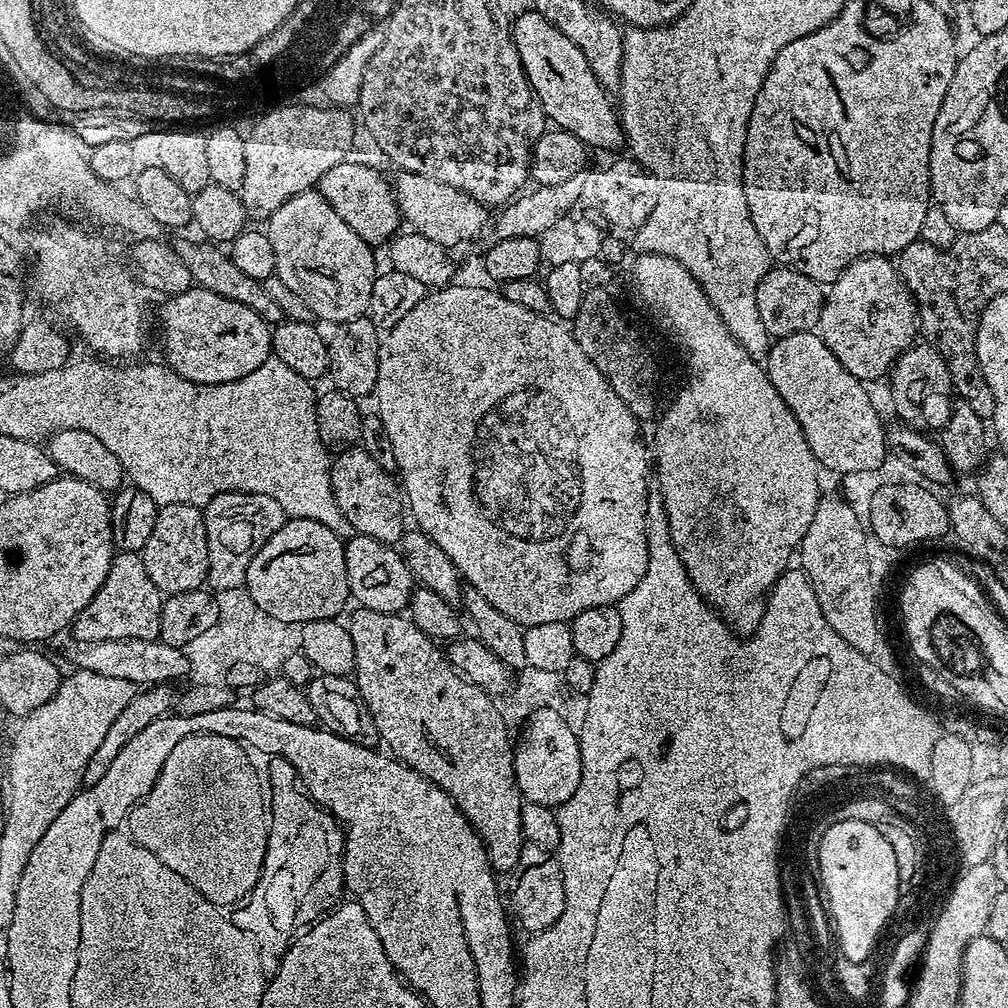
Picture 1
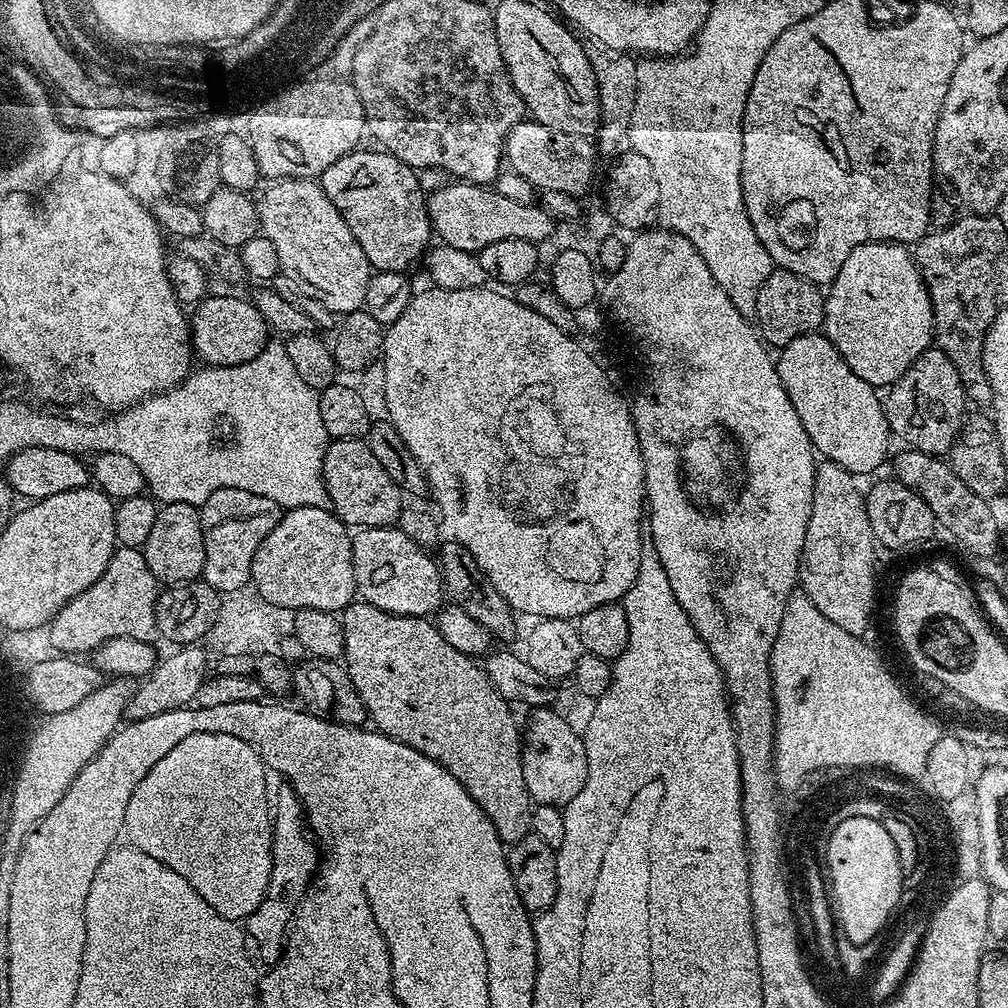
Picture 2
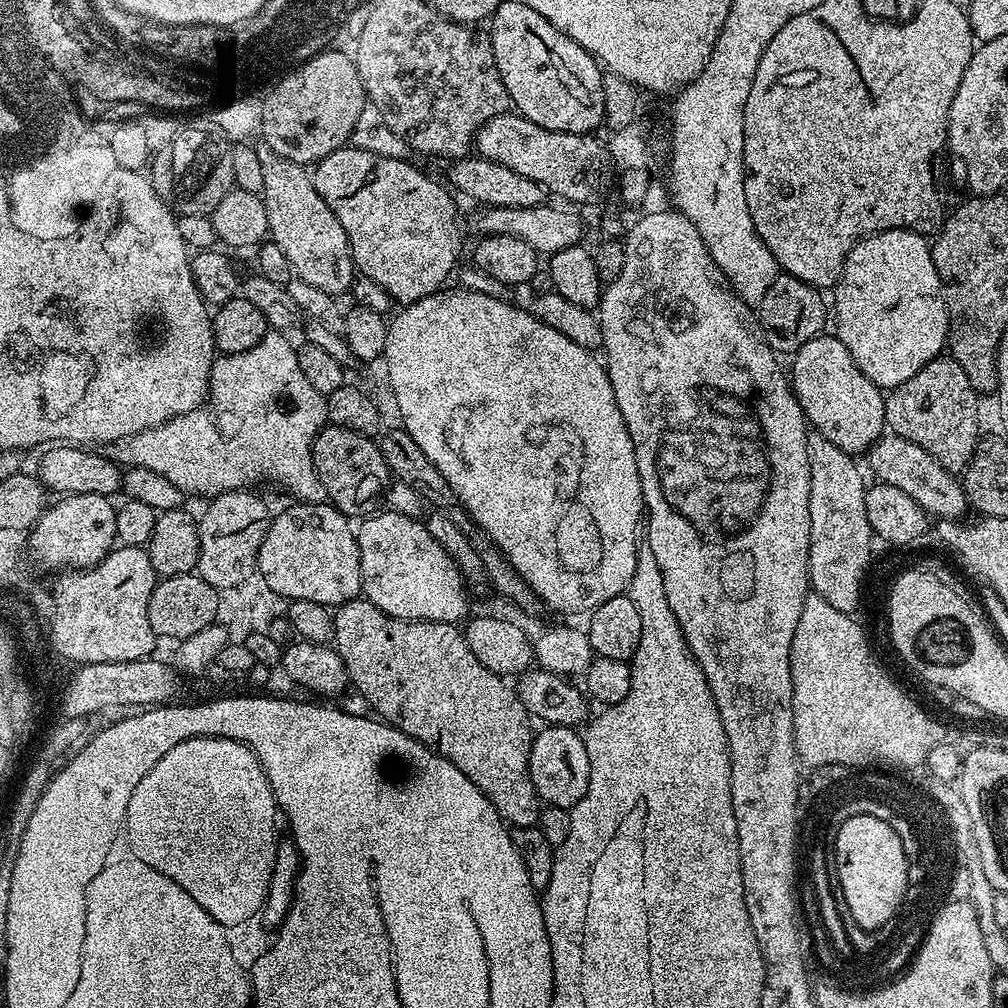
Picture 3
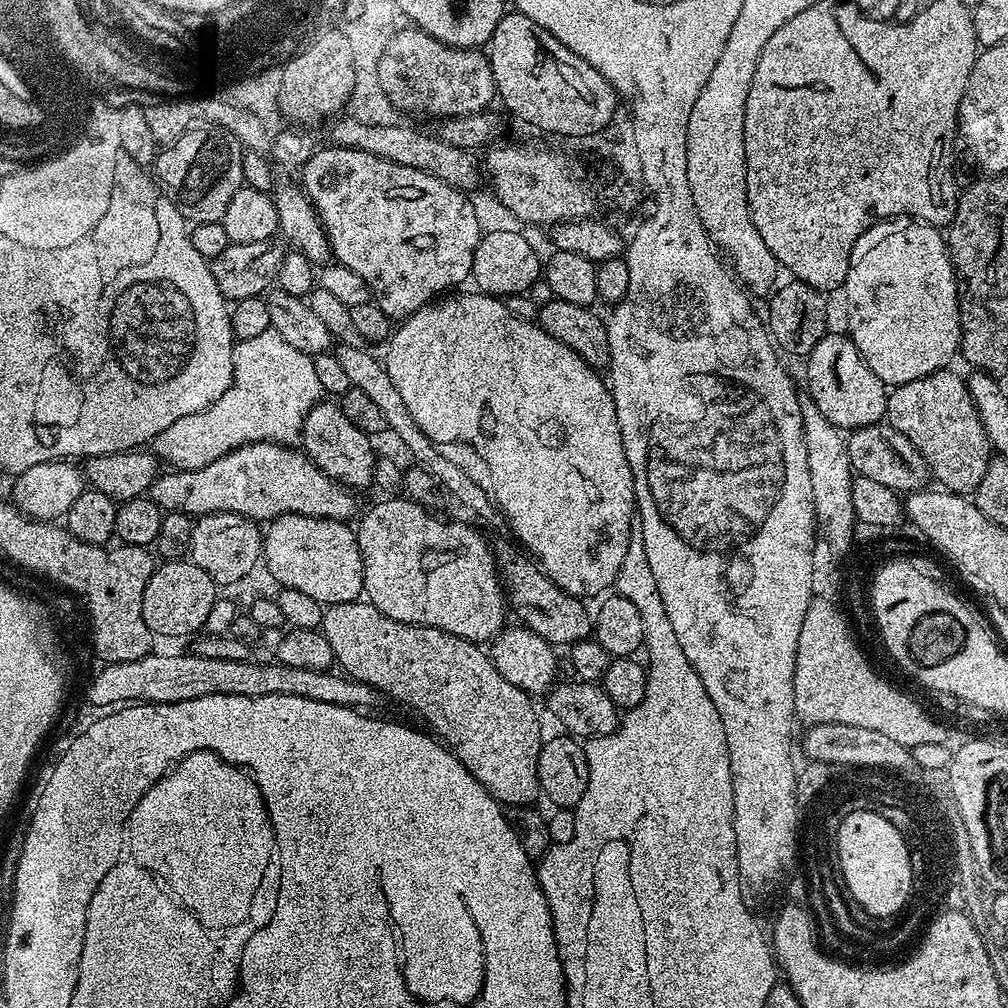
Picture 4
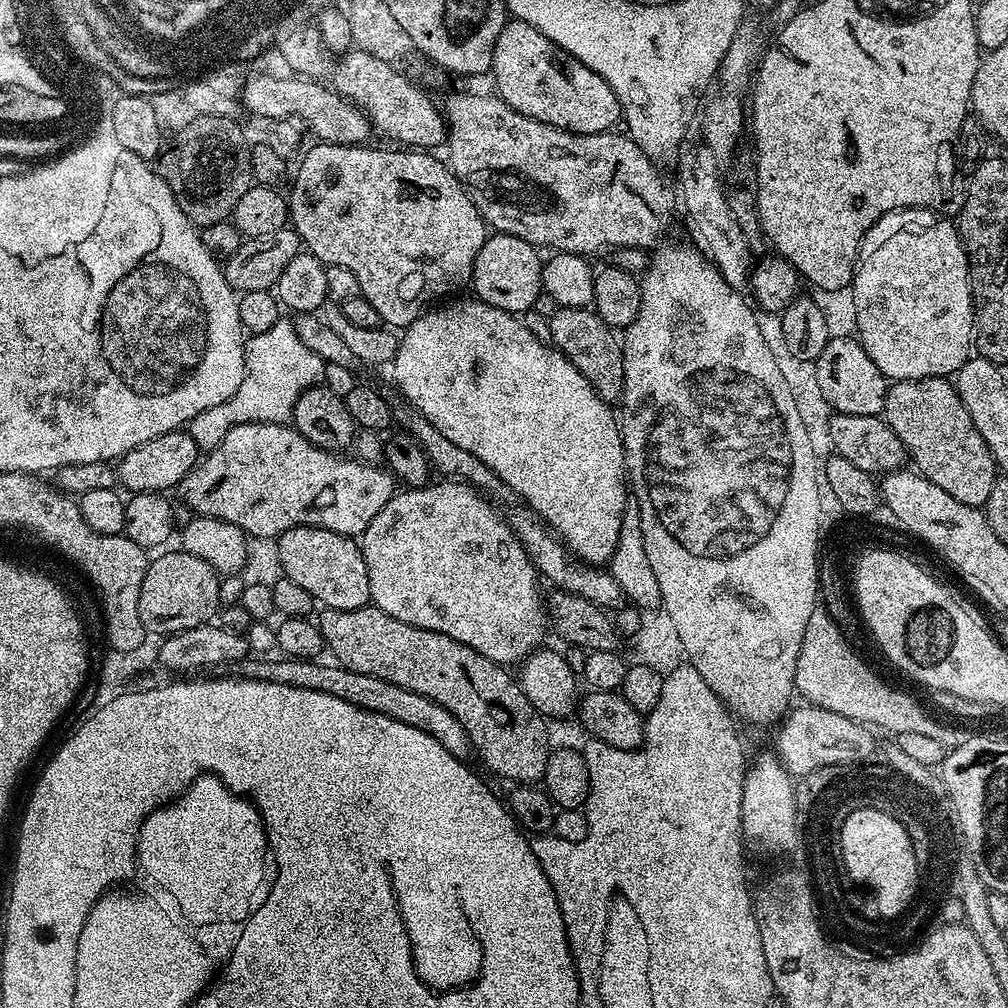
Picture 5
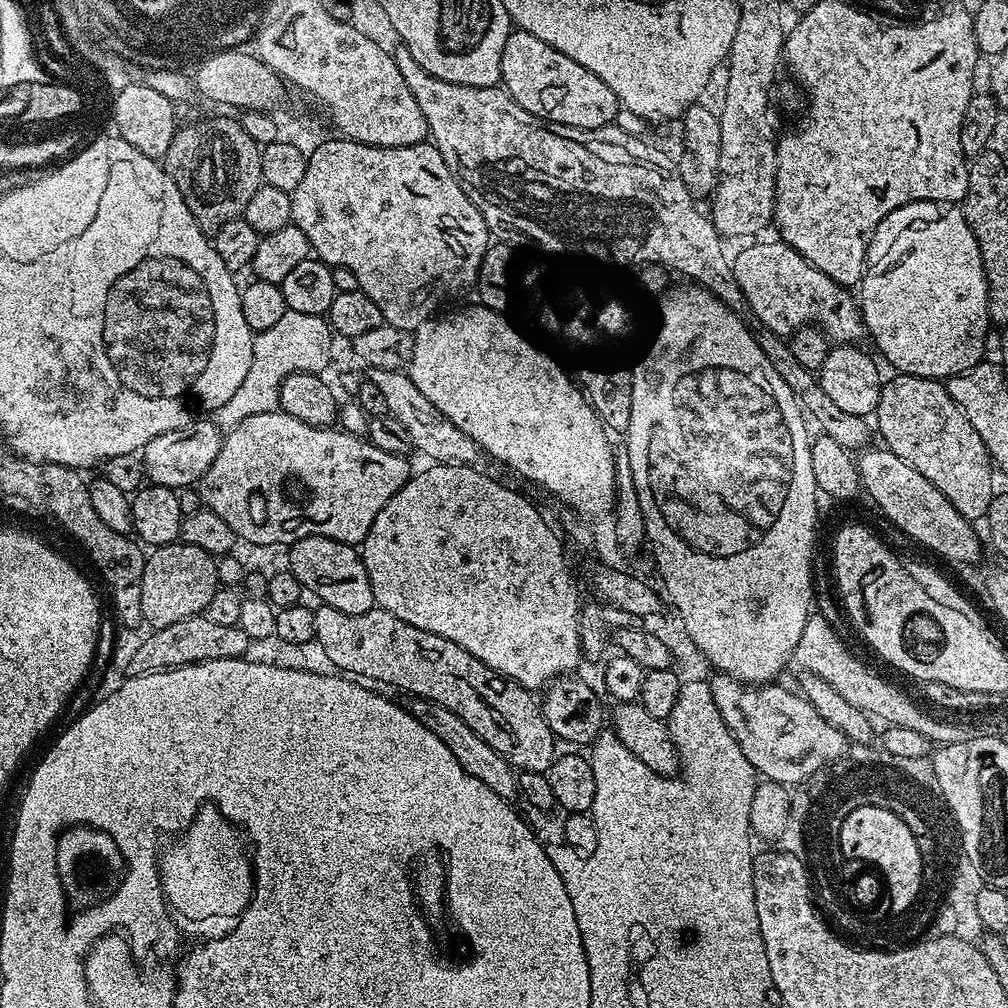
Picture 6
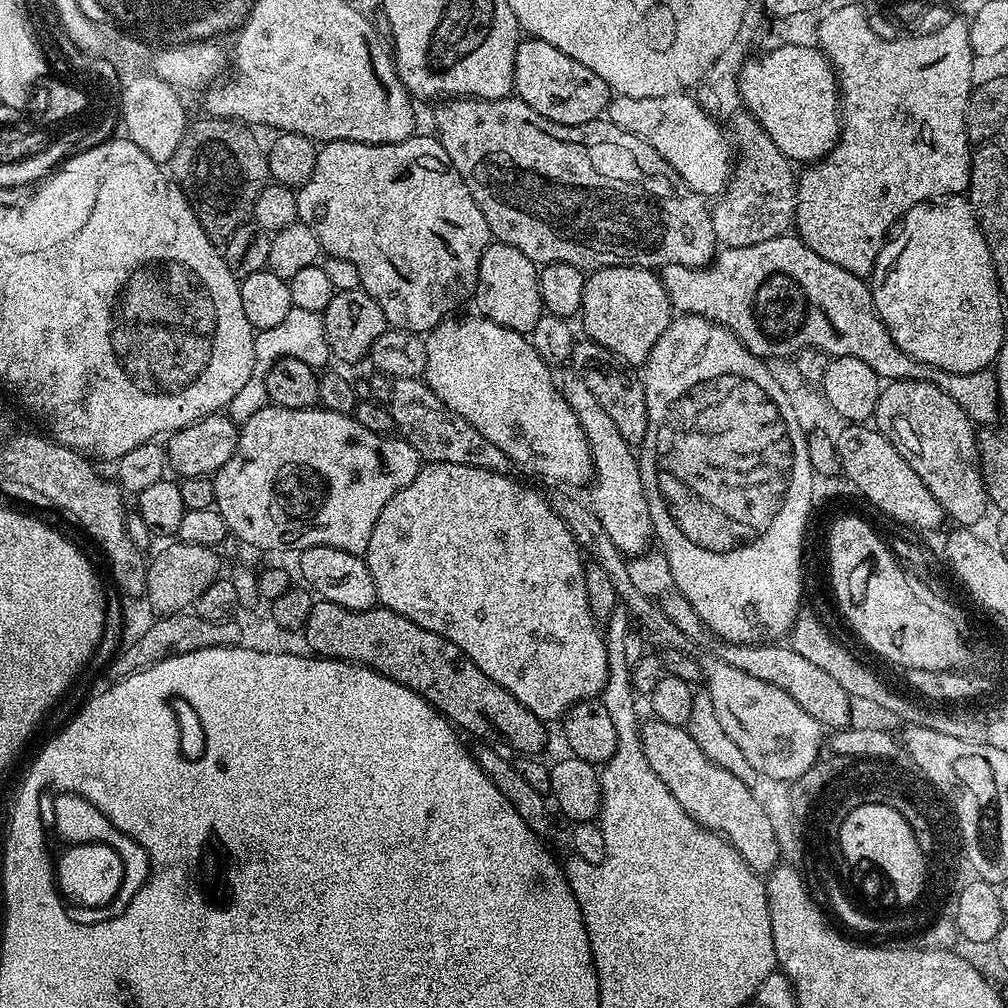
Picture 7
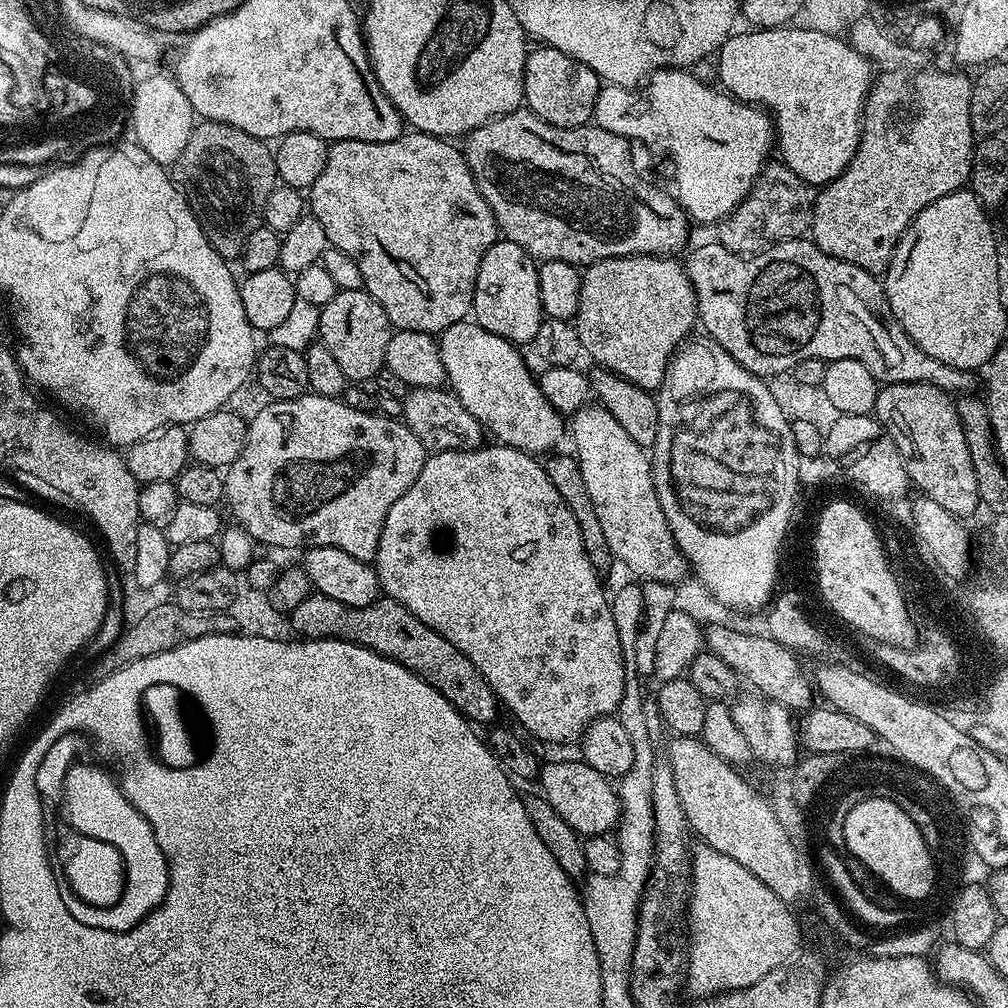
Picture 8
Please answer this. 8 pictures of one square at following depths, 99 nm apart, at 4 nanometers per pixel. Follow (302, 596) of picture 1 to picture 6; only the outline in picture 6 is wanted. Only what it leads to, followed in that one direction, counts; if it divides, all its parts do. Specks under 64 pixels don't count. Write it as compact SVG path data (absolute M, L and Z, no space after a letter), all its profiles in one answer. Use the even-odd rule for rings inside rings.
M307 536L291 545L288 553L294 578L298 578L305 593L313 592L320 604L329 604L334 606L334 610L342 610L346 614L366 614L366 610L375 605L374 590L370 590L366 566L353 545L325 536Z

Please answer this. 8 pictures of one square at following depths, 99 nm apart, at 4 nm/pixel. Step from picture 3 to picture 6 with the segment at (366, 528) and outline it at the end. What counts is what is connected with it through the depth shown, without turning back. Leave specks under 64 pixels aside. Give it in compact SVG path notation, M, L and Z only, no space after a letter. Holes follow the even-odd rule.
M433 463L430 468L424 468L420 473L409 475L408 481L378 510L378 518L374 518L374 526L366 534L362 547L359 549L360 559L366 566L366 574L370 578L370 590L374 590L375 607L394 614L402 622L410 626L418 626L418 630L426 630L430 634L438 634L474 654L490 670L521 684L529 690L543 689L551 685L565 674L575 673L575 668L582 664L579 638L579 616L582 605L580 592L572 585L572 572L568 569L568 560L564 557L565 541L558 537L557 529L544 521L544 516L528 501L524 492L515 488L507 488L499 484L492 476L479 472L480 468L473 465L451 463Z

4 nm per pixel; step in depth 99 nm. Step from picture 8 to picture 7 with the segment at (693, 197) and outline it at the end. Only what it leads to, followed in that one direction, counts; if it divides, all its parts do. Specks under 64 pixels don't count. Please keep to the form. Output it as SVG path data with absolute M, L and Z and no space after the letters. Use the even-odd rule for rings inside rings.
M677 94L658 98L630 98L613 95L608 102L606 118L614 126L642 138L673 168L695 192L705 198L719 197L728 185L734 167L734 148L729 137L716 125L717 117L709 115L695 95Z

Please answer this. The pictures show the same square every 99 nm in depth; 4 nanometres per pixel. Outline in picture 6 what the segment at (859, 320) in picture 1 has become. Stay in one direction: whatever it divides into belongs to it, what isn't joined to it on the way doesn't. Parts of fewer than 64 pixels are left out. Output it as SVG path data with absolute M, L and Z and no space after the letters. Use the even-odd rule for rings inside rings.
M919 200L886 214L886 218L882 218L878 230L874 230L874 238L868 247L868 263L864 265L864 276L858 285L858 303L867 335L870 340L872 336L877 350L884 355L885 362L893 364L897 373L943 381L949 376L962 374L973 368L975 364L981 363L985 359L984 343L988 340L988 328L990 329L988 279L986 270L982 266L982 250L978 246L978 238L974 238L974 230L970 230L970 226L966 222L963 207L959 203L943 204L937 200Z

